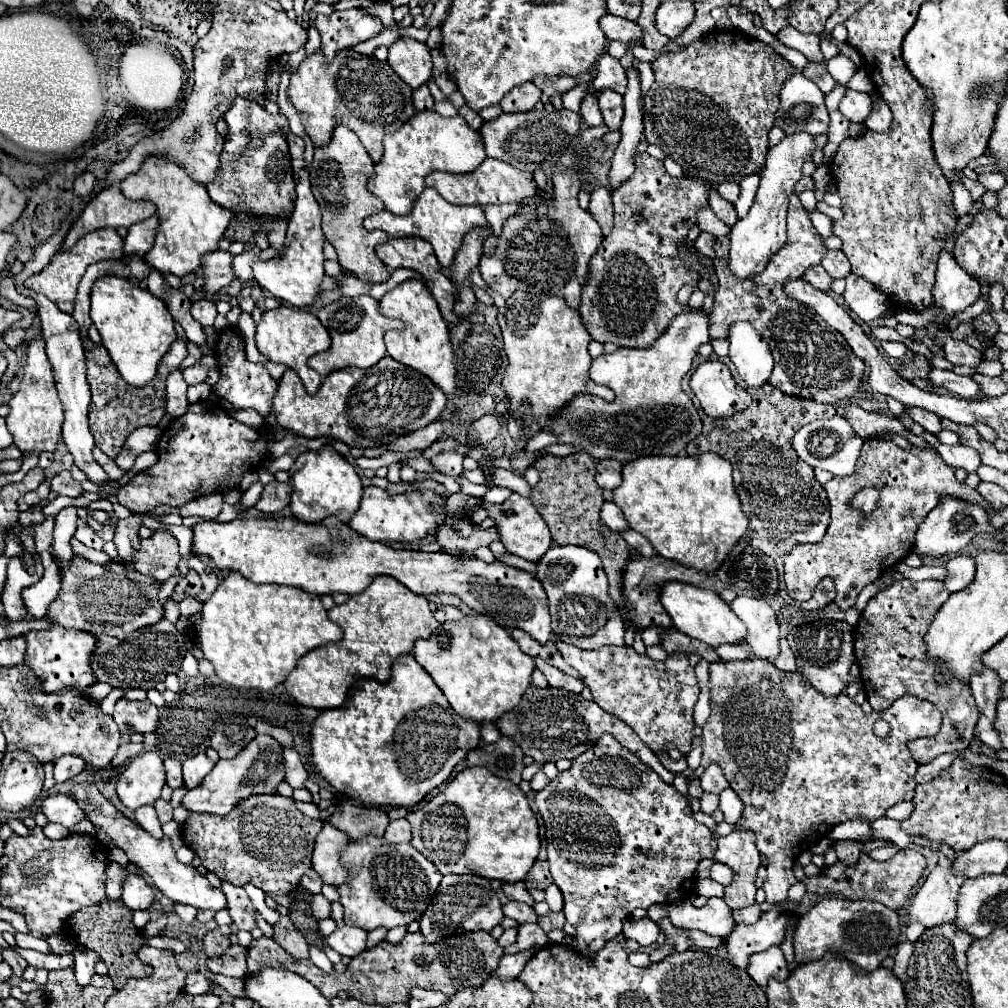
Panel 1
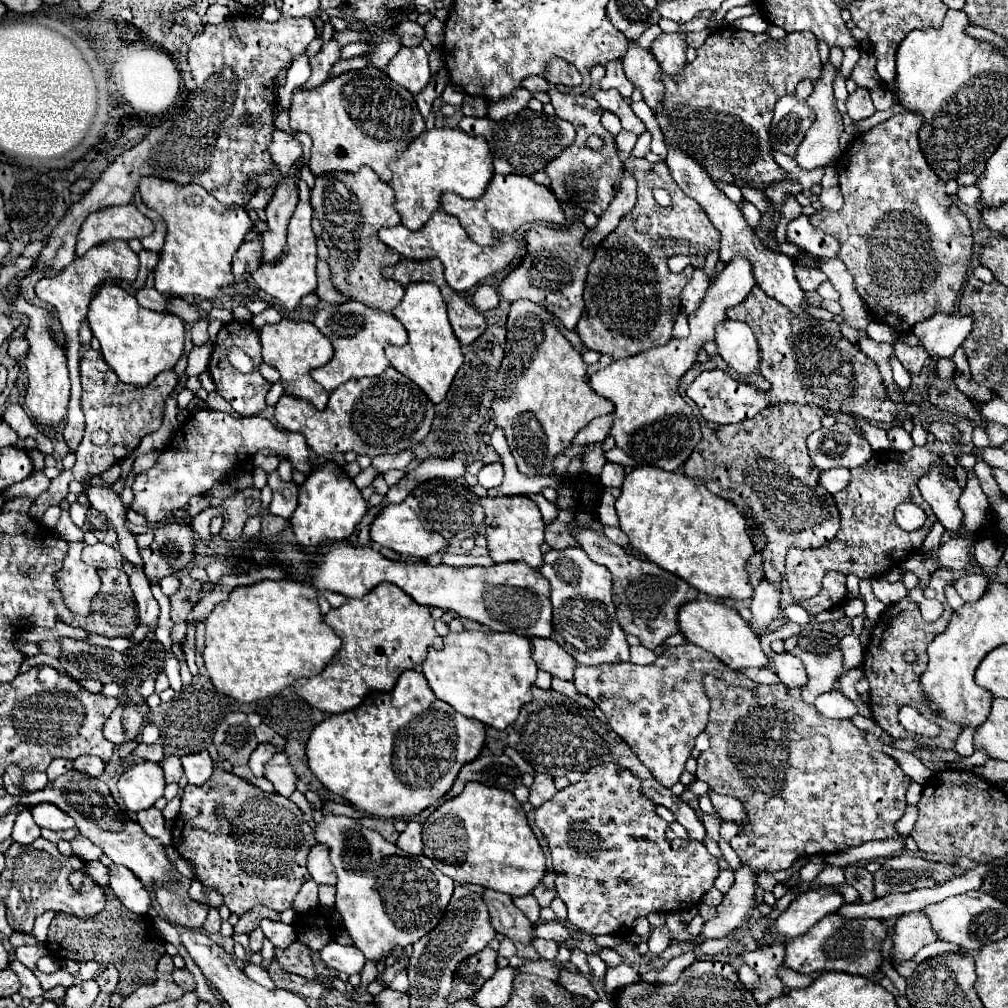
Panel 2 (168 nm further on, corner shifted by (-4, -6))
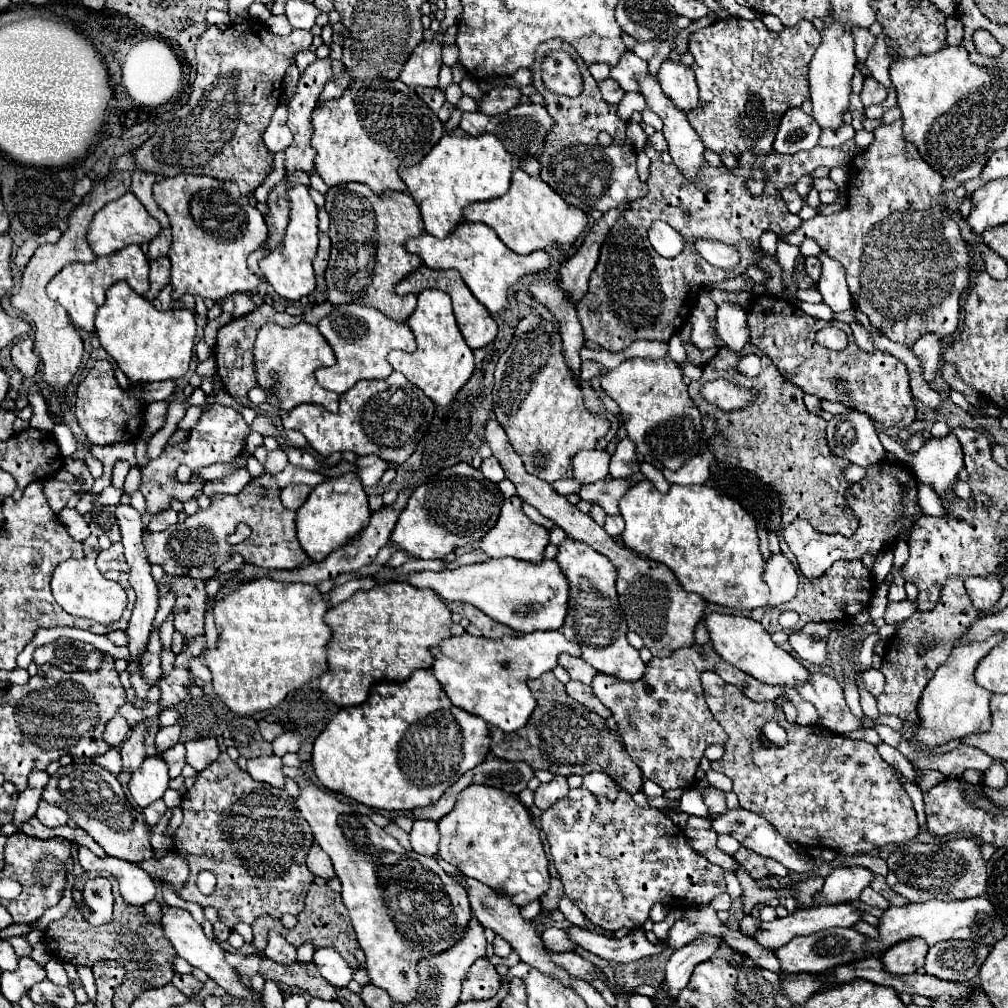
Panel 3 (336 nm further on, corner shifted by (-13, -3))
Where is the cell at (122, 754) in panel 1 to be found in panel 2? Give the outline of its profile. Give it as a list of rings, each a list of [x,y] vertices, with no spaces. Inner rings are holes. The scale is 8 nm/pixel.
[[[157,740],[155,744],[139,744],[135,748],[135,754],[141,756],[143,760],[149,760],[149,762],[161,762],[163,760],[163,744],[161,740]]]

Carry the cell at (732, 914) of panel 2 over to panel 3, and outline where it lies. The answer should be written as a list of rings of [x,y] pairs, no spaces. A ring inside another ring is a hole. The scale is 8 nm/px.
[[[698,935],[694,941],[684,945],[682,949],[676,949],[666,965],[666,983],[668,983],[668,995],[678,997],[678,993],[688,985],[688,979],[694,971],[694,967],[706,959],[710,959],[722,943],[722,937],[718,935]]]

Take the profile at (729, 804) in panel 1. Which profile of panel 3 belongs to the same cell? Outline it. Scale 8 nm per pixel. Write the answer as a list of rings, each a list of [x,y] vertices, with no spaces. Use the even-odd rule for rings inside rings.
[[[718,835],[718,847],[722,847],[722,851],[726,851],[728,855],[734,855],[740,843],[732,835]]]

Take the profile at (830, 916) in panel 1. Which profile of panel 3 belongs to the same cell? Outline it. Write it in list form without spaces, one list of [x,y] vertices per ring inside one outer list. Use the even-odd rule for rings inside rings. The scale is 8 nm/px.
[[[830,927],[812,935],[800,935],[778,947],[778,959],[782,961],[782,969],[786,973],[822,973],[832,969],[838,963],[850,963],[852,959],[862,959],[866,955],[866,935],[856,931],[854,927]]]

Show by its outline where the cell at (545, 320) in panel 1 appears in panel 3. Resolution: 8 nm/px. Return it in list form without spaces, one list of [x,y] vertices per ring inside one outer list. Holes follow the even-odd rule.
[[[528,313],[518,321],[510,347],[496,363],[494,379],[494,413],[498,423],[506,431],[516,453],[522,457],[526,471],[548,483],[572,477],[572,457],[580,449],[594,449],[596,441],[610,429],[610,421],[604,415],[590,413],[584,407],[584,393],[576,375],[564,359],[562,337],[558,329],[536,313]]]

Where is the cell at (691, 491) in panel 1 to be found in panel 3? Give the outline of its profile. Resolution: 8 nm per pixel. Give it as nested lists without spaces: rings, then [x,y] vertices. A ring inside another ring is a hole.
[[[642,479],[620,499],[620,513],[626,521],[622,533],[624,545],[652,561],[668,565],[686,591],[700,593],[706,601],[732,609],[750,611],[768,605],[768,585],[762,579],[766,561],[760,553],[756,523],[730,497],[706,485],[670,485],[668,493],[660,493],[650,479]]]

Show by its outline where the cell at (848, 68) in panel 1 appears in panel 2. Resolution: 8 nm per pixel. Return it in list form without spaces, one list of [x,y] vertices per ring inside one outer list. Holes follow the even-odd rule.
[[[863,48],[859,62],[855,64],[855,68],[853,68],[853,72],[851,72],[851,80],[853,80],[857,86],[863,86],[863,88],[867,88],[867,90],[879,88],[879,86],[881,86],[881,78],[877,76],[875,62],[877,62],[877,58],[871,54],[871,50],[869,50],[869,48]]]

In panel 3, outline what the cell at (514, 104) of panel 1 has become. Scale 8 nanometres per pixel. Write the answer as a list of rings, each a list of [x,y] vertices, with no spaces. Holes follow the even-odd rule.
[[[496,87],[482,97],[478,109],[486,115],[506,113],[520,103],[520,97],[522,97],[522,93],[518,87]]]

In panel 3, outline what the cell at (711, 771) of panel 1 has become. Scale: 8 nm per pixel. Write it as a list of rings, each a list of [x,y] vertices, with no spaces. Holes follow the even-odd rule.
[[[738,807],[738,809],[726,809],[722,815],[718,815],[718,819],[712,821],[712,825],[714,825],[714,829],[718,833],[730,833],[730,835],[738,837],[738,841],[744,847],[748,847],[748,849],[752,849],[752,851],[756,851],[760,855],[766,855],[766,857],[772,857],[772,859],[780,861],[790,871],[806,873],[806,871],[812,871],[814,869],[812,857],[808,857],[806,853],[796,851],[792,845],[788,845],[784,841],[784,837],[778,833],[778,829],[774,829],[772,823],[768,823],[764,817],[760,817],[760,815],[756,815],[756,813],[748,811],[748,809],[742,809],[742,807]]]

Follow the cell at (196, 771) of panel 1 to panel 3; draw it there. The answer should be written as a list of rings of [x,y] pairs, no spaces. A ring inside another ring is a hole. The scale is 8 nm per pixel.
[[[198,739],[198,741],[188,741],[186,745],[186,763],[192,765],[196,771],[204,771],[210,763],[216,761],[220,755],[216,739]]]

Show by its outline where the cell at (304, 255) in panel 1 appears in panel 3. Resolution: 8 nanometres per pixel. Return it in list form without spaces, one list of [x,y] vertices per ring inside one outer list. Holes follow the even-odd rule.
[[[294,185],[288,191],[288,197],[292,203],[292,211],[290,211],[290,223],[286,229],[286,237],[282,241],[282,247],[274,249],[268,257],[260,261],[260,269],[266,281],[274,287],[274,291],[280,297],[288,301],[298,301],[306,297],[308,293],[312,293],[316,287],[316,275],[312,269],[312,261],[318,251],[318,217],[316,217],[318,207],[312,201],[306,185]]]

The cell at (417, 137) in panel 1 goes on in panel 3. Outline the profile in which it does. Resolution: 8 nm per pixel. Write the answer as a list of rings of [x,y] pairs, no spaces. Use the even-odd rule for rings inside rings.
[[[446,133],[418,165],[402,167],[398,169],[398,173],[404,179],[408,193],[418,203],[426,233],[442,239],[460,221],[464,221],[462,209],[468,203],[488,201],[504,195],[510,185],[512,169],[514,159],[498,141],[496,135],[482,133],[482,135],[458,137]]]

